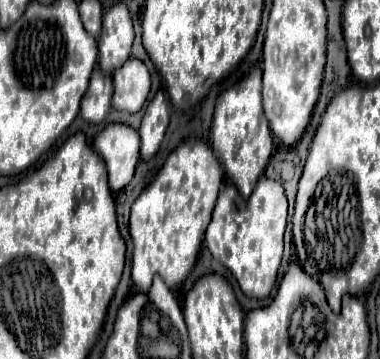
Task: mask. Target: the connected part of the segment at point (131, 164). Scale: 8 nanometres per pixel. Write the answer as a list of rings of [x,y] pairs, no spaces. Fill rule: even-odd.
[[[122,123],[108,125],[94,141],[94,151],[106,165],[108,185],[112,193],[124,189],[134,177],[136,163],[140,161],[138,133]]]

